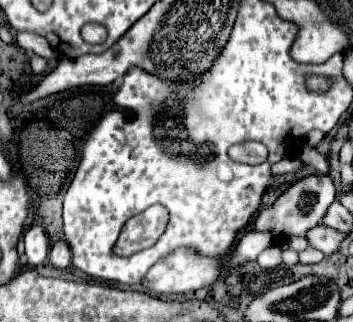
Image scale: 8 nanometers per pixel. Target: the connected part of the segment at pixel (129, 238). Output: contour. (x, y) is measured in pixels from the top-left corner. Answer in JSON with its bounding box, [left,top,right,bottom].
[115,205,167,257]

